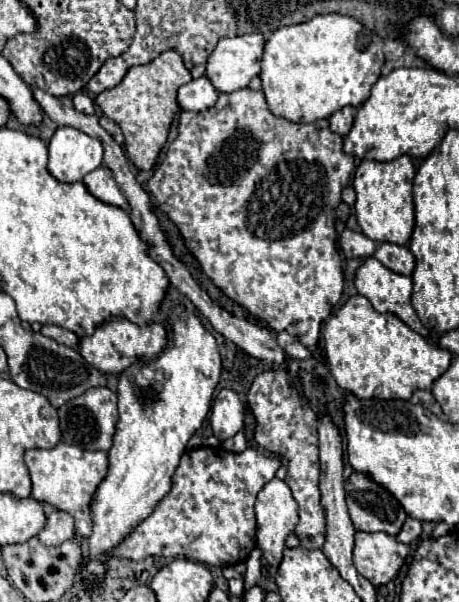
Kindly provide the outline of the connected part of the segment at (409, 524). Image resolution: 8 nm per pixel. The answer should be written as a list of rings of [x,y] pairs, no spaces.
[[[406,518],[402,530],[396,534],[396,538],[404,544],[410,544],[412,540],[416,540],[420,536],[420,522],[414,518]]]

